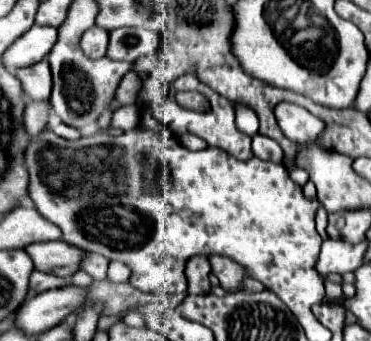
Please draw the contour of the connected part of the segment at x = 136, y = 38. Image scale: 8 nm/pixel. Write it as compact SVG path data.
M116 28L110 32L106 56L112 60L134 62L140 56L156 52L160 44L160 34L146 28Z

